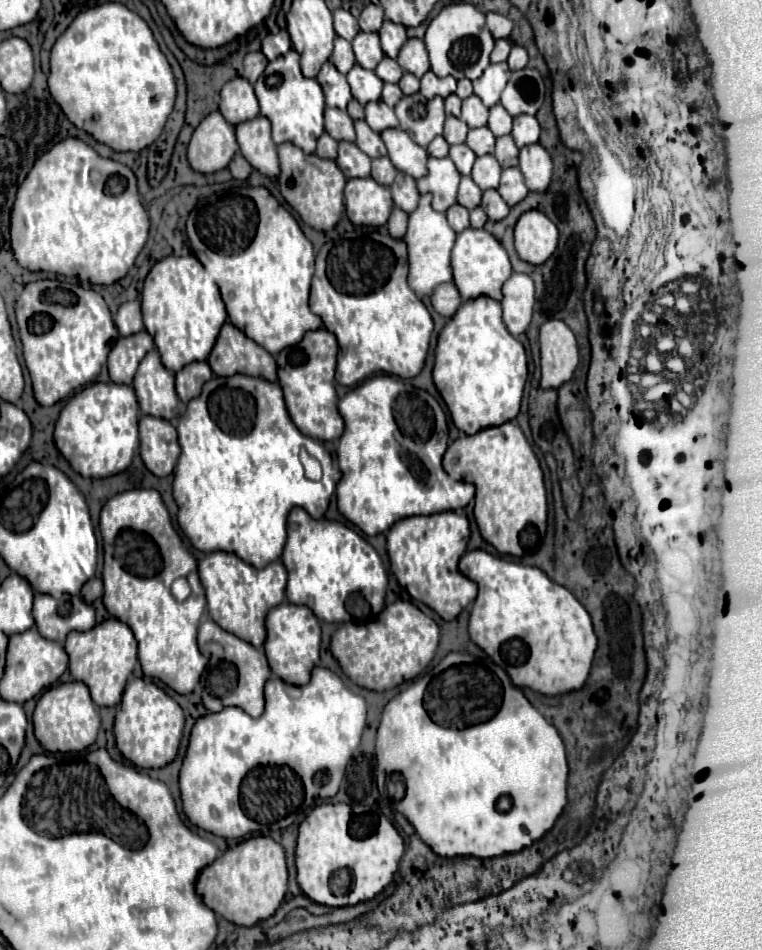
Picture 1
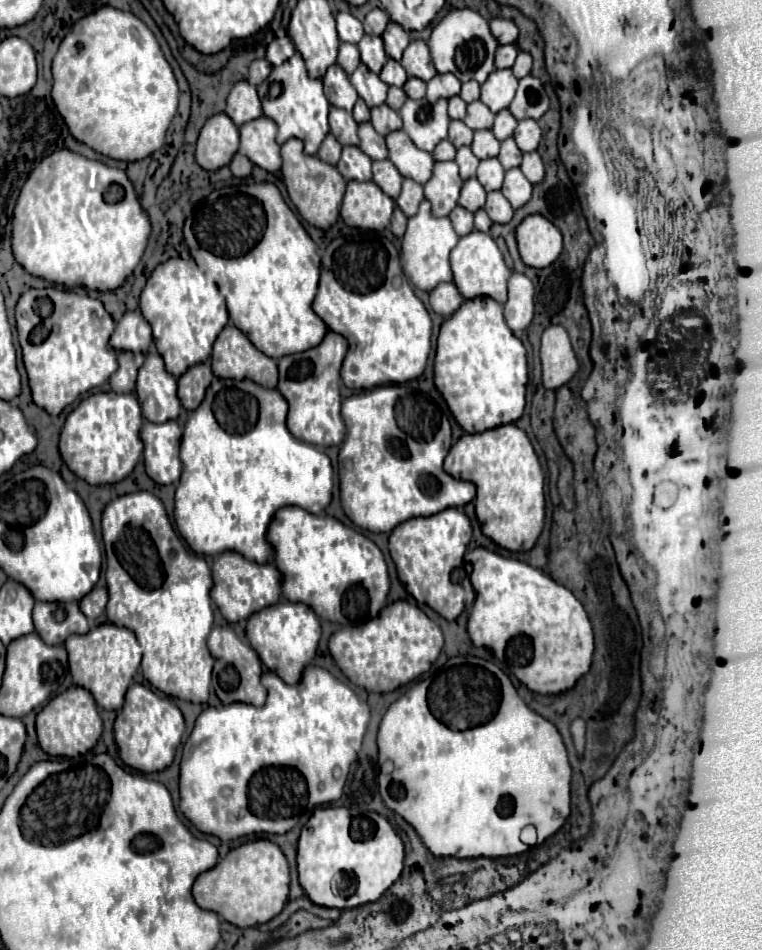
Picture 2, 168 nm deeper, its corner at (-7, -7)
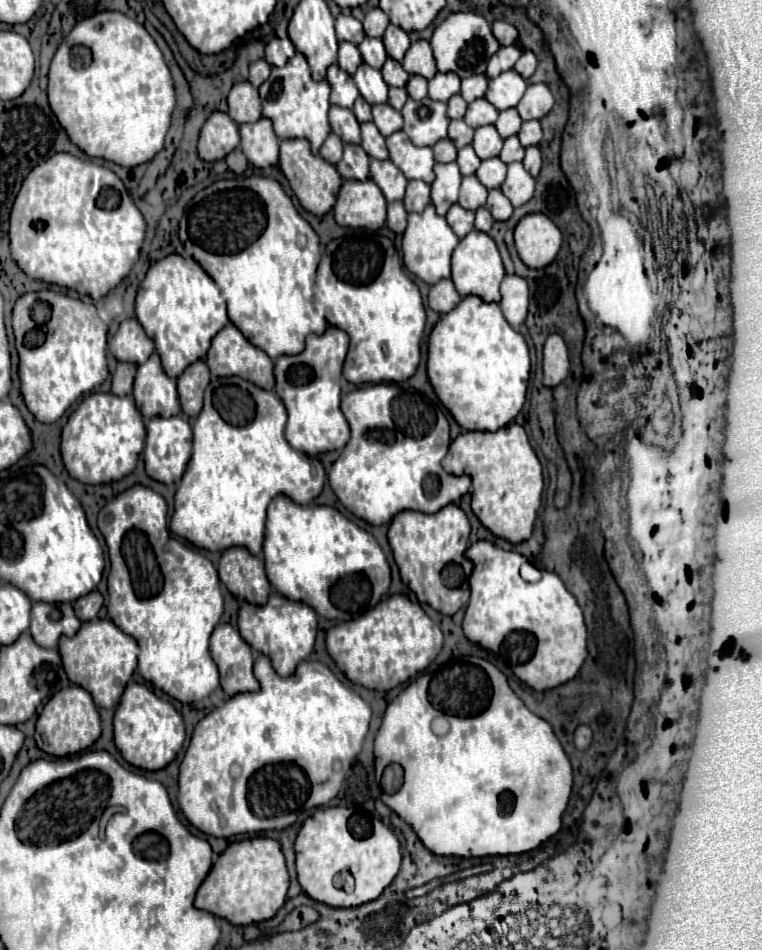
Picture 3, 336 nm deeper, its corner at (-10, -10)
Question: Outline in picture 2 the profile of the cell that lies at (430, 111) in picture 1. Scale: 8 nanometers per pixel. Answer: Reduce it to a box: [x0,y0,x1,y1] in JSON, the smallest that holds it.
[399,97,451,151]

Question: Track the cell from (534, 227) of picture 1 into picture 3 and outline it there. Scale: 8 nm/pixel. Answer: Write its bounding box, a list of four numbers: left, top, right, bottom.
[514,214,562,268]

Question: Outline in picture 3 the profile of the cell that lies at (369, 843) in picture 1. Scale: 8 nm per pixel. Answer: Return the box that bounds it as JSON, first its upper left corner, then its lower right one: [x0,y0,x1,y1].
[296,806,402,908]

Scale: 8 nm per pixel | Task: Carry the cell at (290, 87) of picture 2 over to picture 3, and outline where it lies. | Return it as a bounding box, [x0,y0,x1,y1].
[260,52,330,154]

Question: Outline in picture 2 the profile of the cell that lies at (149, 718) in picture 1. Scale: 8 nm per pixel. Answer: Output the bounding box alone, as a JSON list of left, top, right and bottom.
[115,683,185,773]

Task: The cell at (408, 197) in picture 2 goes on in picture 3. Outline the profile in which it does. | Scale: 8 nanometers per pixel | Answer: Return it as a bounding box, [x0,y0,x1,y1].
[404,180,430,212]

